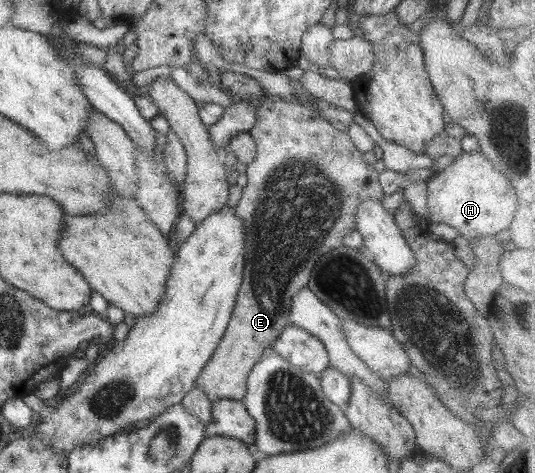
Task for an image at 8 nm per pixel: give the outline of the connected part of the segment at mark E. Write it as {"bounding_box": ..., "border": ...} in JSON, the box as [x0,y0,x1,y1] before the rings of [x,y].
{"bounding_box":[195,96,385,402],"border":[[[264,96],[256,108],[256,121],[248,130],[254,141],[254,160],[246,164],[246,185],[234,206],[241,221],[245,245],[242,283],[233,304],[232,314],[222,339],[210,360],[195,380],[195,388],[204,392],[210,402],[218,398],[242,400],[248,373],[275,338],[288,325],[292,296],[306,287],[310,272],[326,252],[342,246],[342,238],[355,229],[353,213],[366,197],[381,202],[385,195],[378,184],[378,173],[363,159],[346,131],[339,131],[308,104],[285,98]]]}

